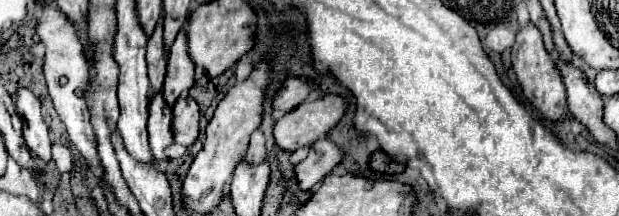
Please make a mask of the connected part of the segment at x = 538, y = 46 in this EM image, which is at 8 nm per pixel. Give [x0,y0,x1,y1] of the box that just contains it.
[512,24,566,124]

